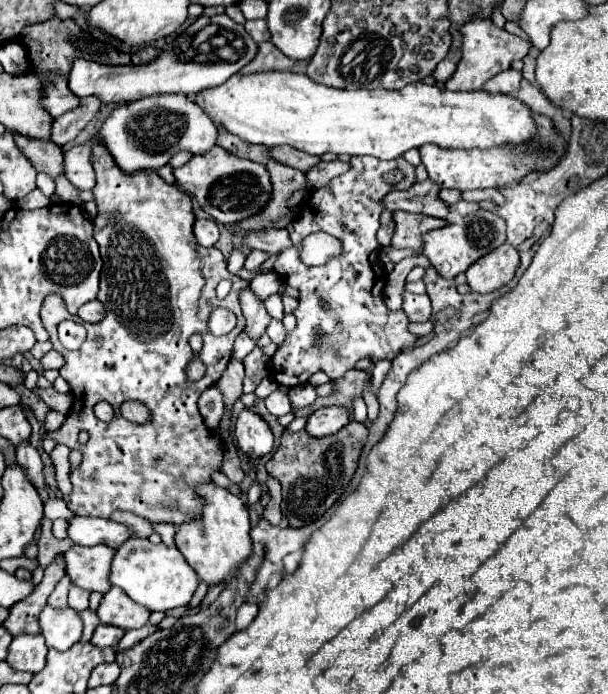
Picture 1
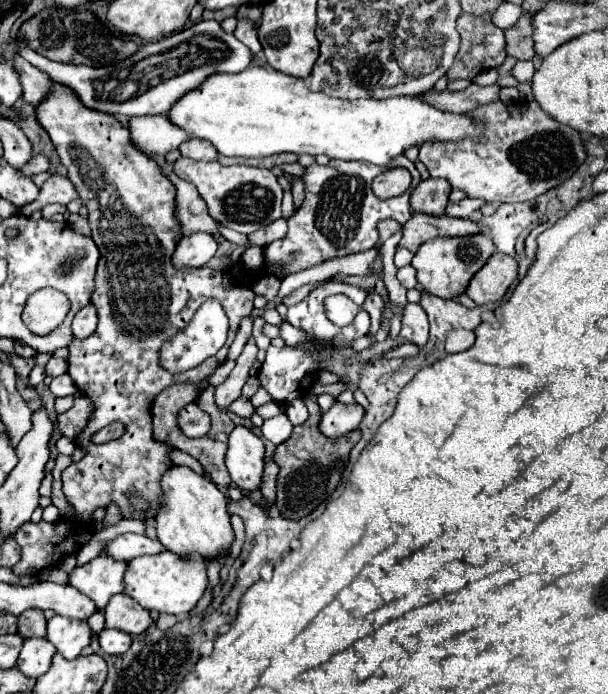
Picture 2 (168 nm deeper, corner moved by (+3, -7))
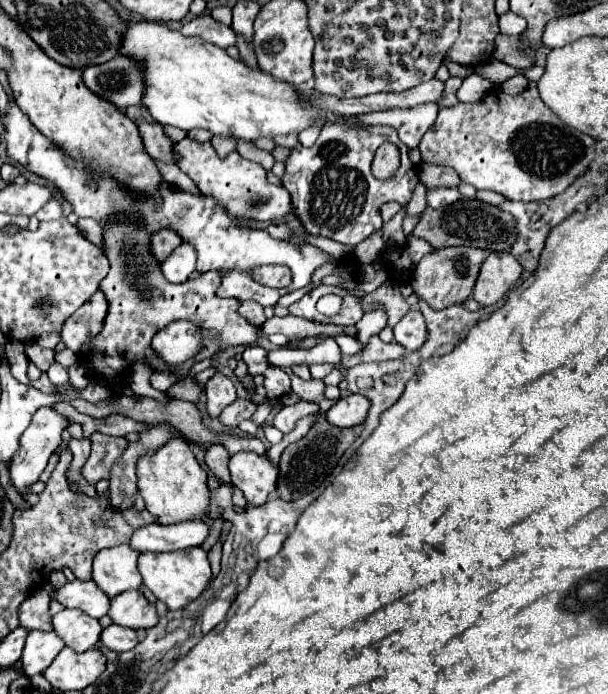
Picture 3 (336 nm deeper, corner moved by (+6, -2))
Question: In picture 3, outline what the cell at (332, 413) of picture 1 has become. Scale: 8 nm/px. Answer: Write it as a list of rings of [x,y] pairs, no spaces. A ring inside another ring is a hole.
[[[349,395],[347,399],[339,399],[327,413],[327,421],[333,427],[355,427],[361,425],[369,411],[369,401],[363,395]]]

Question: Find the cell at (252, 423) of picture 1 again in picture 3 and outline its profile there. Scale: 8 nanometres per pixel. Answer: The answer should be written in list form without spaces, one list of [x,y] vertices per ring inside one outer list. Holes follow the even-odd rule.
[[[239,451],[229,459],[231,483],[239,487],[251,505],[261,505],[277,485],[279,469],[253,451]]]

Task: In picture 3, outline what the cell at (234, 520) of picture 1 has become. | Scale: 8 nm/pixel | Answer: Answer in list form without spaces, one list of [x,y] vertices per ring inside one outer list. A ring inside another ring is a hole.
[[[173,437],[159,451],[141,457],[137,463],[137,479],[139,493],[145,499],[145,509],[155,517],[157,523],[175,525],[189,519],[209,521],[207,511],[211,491],[207,487],[207,473],[197,463],[185,437]]]

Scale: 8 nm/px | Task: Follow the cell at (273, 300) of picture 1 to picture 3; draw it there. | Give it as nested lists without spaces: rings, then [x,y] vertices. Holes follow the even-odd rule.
[[[337,335],[335,341],[337,341],[337,345],[341,347],[341,351],[343,351],[345,355],[355,355],[355,353],[359,353],[359,351],[363,349],[363,347],[357,343],[357,339],[355,339],[355,337],[349,337],[349,335]]]

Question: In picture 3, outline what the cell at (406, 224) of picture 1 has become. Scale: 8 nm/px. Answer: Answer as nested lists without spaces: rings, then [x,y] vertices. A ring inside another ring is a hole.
[[[461,199],[453,203],[453,207],[445,207],[445,209],[427,207],[421,213],[413,235],[419,239],[425,239],[435,249],[451,247],[451,245],[469,245],[469,247],[489,249],[489,251],[491,249],[507,251],[513,243],[515,233],[513,233],[513,217],[509,213],[501,211],[499,207],[491,207],[487,203],[483,203],[483,209],[481,209],[481,201],[477,199]]]

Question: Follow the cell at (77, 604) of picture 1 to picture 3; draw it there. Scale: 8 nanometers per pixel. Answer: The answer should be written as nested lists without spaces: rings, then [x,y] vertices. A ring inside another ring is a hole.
[[[69,581],[61,589],[53,591],[51,599],[59,601],[63,607],[81,609],[95,619],[101,619],[109,611],[109,597],[97,589],[93,581]]]

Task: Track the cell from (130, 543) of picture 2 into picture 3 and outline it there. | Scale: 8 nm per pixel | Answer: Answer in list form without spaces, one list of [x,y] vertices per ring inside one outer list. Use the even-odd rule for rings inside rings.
[[[183,521],[177,525],[143,525],[131,537],[131,549],[135,551],[177,551],[193,545],[201,545],[209,535],[209,525],[203,521]]]

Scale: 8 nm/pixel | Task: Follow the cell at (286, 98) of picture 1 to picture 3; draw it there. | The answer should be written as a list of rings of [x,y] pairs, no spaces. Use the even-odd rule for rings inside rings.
[[[131,23],[125,31],[121,51],[143,61],[147,83],[143,105],[159,125],[171,125],[183,131],[207,129],[213,135],[251,143],[261,137],[275,139],[289,133],[299,135],[313,123],[321,123],[323,127],[339,125],[345,131],[367,129],[367,125],[355,117],[317,107],[293,83],[279,81],[259,67],[253,69],[201,39],[183,37],[165,23]]]

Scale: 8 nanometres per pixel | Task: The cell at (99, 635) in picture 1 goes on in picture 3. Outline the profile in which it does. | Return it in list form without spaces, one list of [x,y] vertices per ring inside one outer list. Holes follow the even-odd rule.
[[[109,625],[101,633],[101,643],[107,649],[121,653],[121,651],[133,649],[139,643],[139,639],[137,639],[137,633],[133,629],[127,629],[127,627],[121,627],[121,625]]]

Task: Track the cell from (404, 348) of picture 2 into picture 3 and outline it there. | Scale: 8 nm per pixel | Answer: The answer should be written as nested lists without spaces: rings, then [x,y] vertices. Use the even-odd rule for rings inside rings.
[[[373,335],[359,355],[343,357],[341,363],[343,363],[345,367],[353,367],[353,365],[357,365],[357,363],[371,363],[371,361],[399,359],[401,355],[405,355],[405,349],[403,349],[399,343],[383,343],[377,335]]]

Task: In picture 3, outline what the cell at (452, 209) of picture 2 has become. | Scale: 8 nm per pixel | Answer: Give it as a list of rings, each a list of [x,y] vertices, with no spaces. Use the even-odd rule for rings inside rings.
[[[429,189],[427,191],[427,203],[433,209],[441,209],[445,205],[451,205],[455,201],[459,201],[463,195],[457,189]]]

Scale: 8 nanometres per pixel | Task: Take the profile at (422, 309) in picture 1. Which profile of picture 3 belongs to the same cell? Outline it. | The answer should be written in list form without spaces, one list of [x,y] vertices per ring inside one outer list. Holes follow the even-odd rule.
[[[411,309],[395,327],[395,341],[403,345],[407,351],[417,351],[427,339],[427,327],[423,313],[419,309]]]

